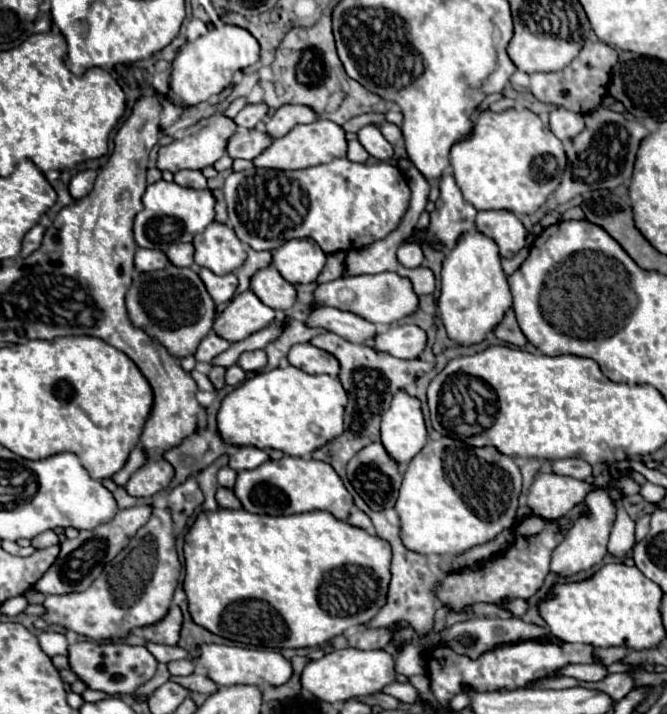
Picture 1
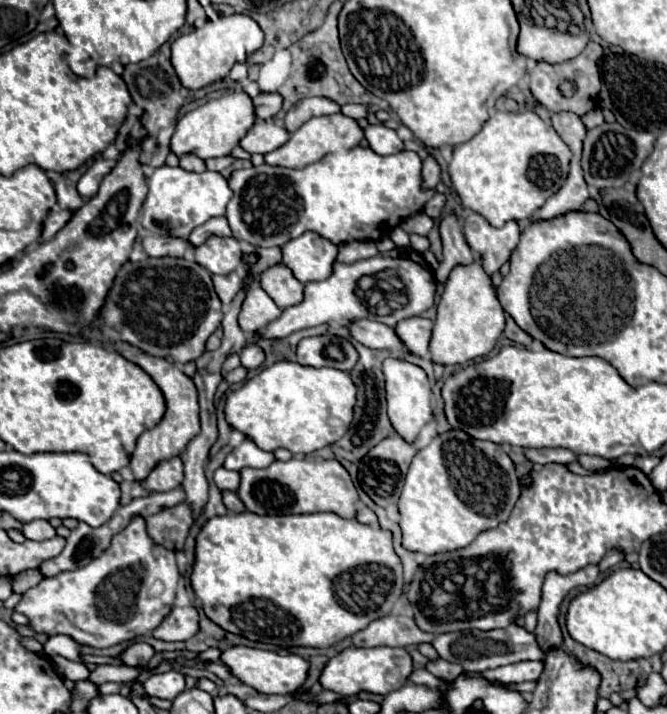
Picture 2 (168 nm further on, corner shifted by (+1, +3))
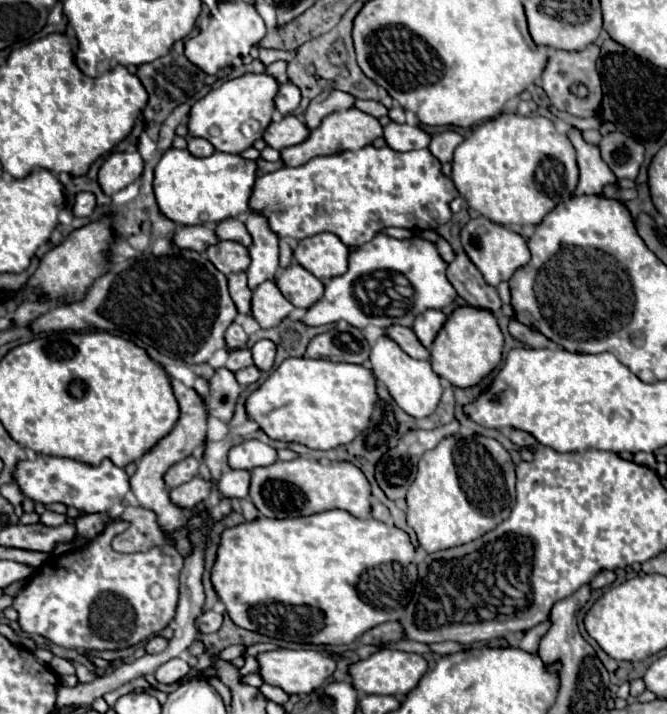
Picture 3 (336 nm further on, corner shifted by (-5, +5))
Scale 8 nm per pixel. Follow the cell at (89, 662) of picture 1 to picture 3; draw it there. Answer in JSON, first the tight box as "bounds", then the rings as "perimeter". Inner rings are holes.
{"bounds":[145,636,167,654],"perimeter":[[[153,636],[153,638],[147,642],[147,646],[145,646],[145,650],[147,650],[149,654],[163,652],[165,648],[167,648],[167,638],[163,638],[163,636]]]}

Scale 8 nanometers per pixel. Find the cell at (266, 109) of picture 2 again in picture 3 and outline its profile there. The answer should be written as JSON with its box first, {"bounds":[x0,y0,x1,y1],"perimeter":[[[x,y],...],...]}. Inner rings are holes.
{"bounds":[275,82,301,114],"perimeter":[[[287,82],[287,84],[279,86],[275,106],[281,114],[291,114],[299,106],[299,102],[301,102],[301,90],[293,82]]]}

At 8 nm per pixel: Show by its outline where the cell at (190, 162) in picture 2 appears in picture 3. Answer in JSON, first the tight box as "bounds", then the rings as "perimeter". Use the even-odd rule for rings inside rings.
{"bounds":[187,136,215,156],"perimeter":[[[189,136],[187,140],[189,140],[189,152],[195,156],[211,156],[215,152],[215,148],[209,140],[203,140],[197,136]]]}

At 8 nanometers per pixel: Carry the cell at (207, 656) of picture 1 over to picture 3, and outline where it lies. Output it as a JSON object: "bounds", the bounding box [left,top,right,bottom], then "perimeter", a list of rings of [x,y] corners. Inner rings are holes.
{"bounds":[257,650,337,694],"perimeter":[[[275,650],[275,652],[263,652],[257,656],[257,662],[261,666],[261,676],[267,684],[279,686],[289,694],[309,694],[311,690],[319,688],[333,672],[337,662],[331,656],[323,656],[315,650]]]}

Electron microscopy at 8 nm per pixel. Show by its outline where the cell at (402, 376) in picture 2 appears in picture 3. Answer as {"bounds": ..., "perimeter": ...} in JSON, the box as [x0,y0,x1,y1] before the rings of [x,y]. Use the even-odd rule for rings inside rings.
{"bounds":[371,336,441,418],"perimeter":[[[381,336],[373,346],[371,346],[371,368],[373,374],[377,376],[379,382],[383,382],[389,390],[389,394],[393,396],[393,400],[413,418],[425,418],[431,416],[439,404],[441,398],[441,384],[439,384],[439,376],[435,376],[435,372],[431,370],[429,362],[423,360],[415,360],[409,354],[405,354],[399,344],[395,344],[395,340],[391,340],[389,336]]]}

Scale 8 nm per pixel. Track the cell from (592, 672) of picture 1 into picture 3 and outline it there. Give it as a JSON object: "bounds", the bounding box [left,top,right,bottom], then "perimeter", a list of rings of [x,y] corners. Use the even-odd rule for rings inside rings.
{"bounds":[519,620,551,654],"perimeter":[[[546,620],[537,626],[534,626],[530,630],[527,631],[527,634],[524,634],[523,639],[519,647],[523,650],[527,650],[527,652],[533,652],[533,654],[538,653],[538,644],[541,639],[541,636],[546,634],[551,626],[551,622]]]}

